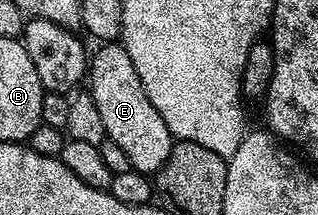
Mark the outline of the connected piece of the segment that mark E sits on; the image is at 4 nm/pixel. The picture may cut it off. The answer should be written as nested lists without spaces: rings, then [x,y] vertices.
[[[103,42],[98,47],[89,60],[89,91],[93,102],[97,102],[107,139],[125,150],[134,171],[154,174],[171,153],[173,137],[169,126],[157,114],[157,106],[149,102],[149,94],[145,94],[145,86],[141,86],[141,78],[137,78],[137,70],[133,70],[133,62],[122,43]]]

